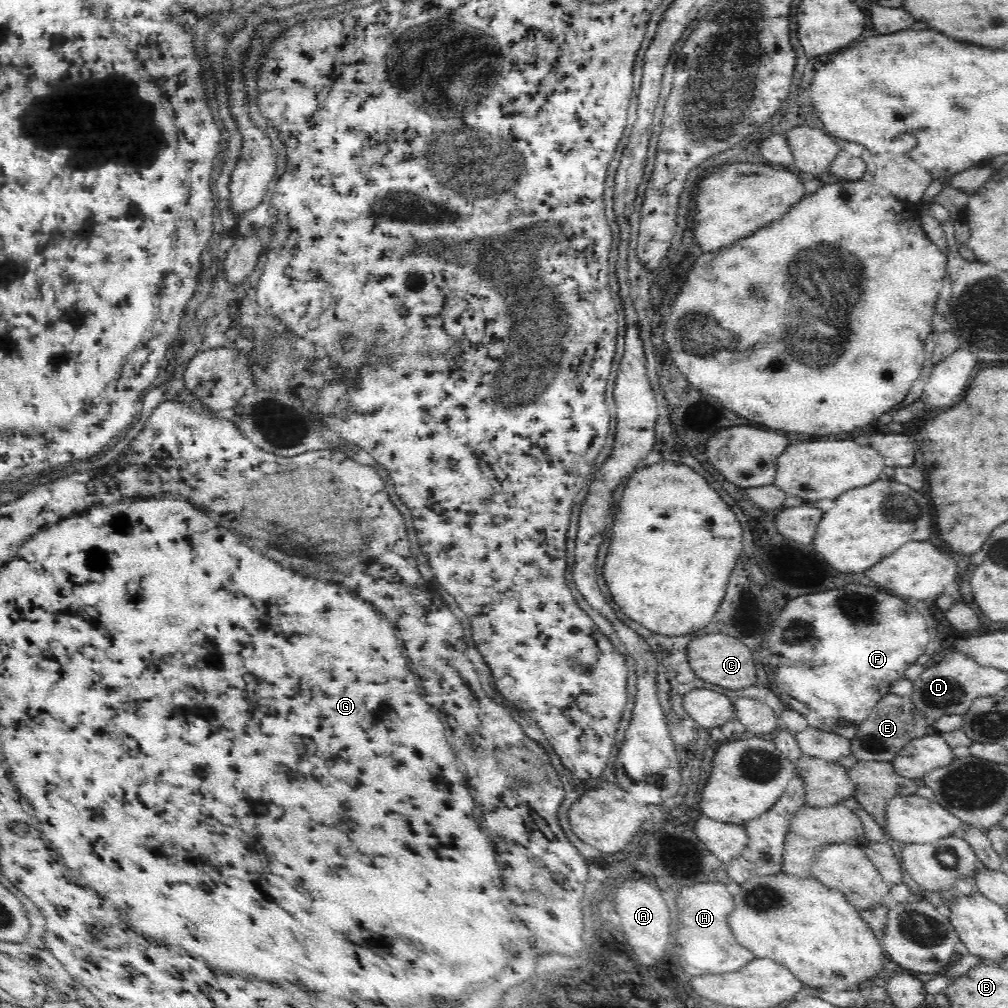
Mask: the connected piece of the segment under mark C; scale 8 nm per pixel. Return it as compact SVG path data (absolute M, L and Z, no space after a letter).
M708 634L692 640L692 644L687 646L687 655L690 658L692 670L700 680L730 690L740 690L756 684L756 666L754 666L750 648L744 646L738 638L724 636L724 634Z

